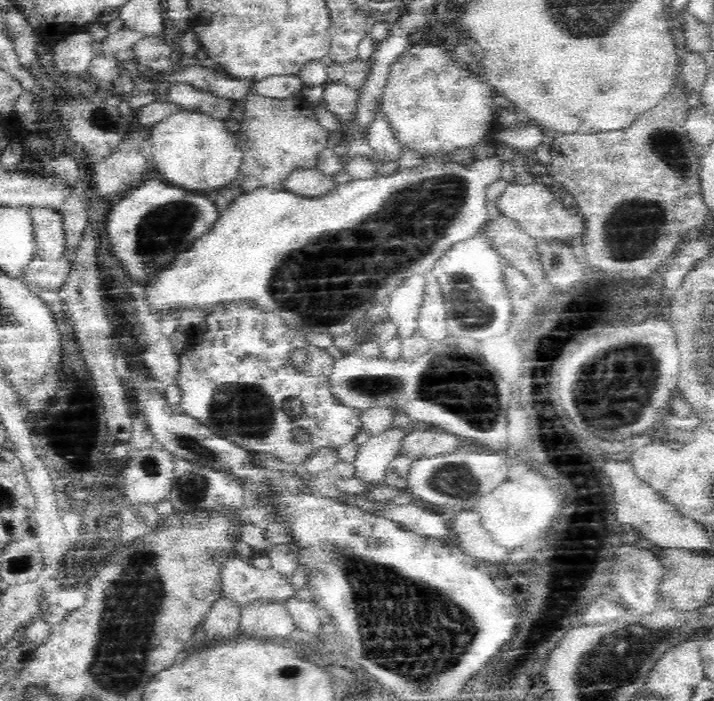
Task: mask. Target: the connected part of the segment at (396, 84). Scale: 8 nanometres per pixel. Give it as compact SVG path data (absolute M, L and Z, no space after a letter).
M412 44L398 54L396 62L392 62L388 68L388 82L385 83L381 99L385 119L394 127L400 144L416 151L420 157L451 157L456 149L469 148L480 140L486 140L499 125L497 111L500 107L496 108L492 100L494 90L480 82L478 76L474 76L474 71L458 66L460 63L448 57L443 45Z

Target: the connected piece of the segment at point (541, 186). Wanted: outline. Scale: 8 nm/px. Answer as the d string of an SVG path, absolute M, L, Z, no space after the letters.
M537 178L532 183L524 185L518 183L507 184L504 192L498 196L497 207L501 214L505 214L518 222L519 227L532 238L560 241L568 244L570 238L582 237L586 233L586 219L577 210L577 214L570 214L562 205L561 197L555 186L546 178Z

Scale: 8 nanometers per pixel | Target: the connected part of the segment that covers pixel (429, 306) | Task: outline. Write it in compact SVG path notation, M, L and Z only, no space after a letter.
M426 274L426 296L424 296L417 319L417 328L430 340L444 340L446 332L446 309L442 288L436 278Z

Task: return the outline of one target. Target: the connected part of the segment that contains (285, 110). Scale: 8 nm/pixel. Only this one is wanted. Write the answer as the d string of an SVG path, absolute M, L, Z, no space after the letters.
M301 92L291 98L250 96L244 104L244 116L236 133L242 153L240 173L256 176L260 186L280 187L282 180L296 168L314 168L327 146L329 131L318 123L312 105Z

